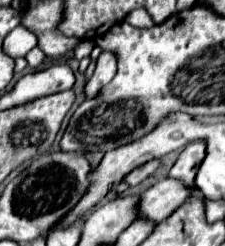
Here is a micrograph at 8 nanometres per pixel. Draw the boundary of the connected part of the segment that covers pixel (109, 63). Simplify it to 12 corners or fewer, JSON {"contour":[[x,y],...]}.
{"contour":[[110,51],[98,57],[94,75],[86,83],[92,99],[114,75],[116,55]]}

